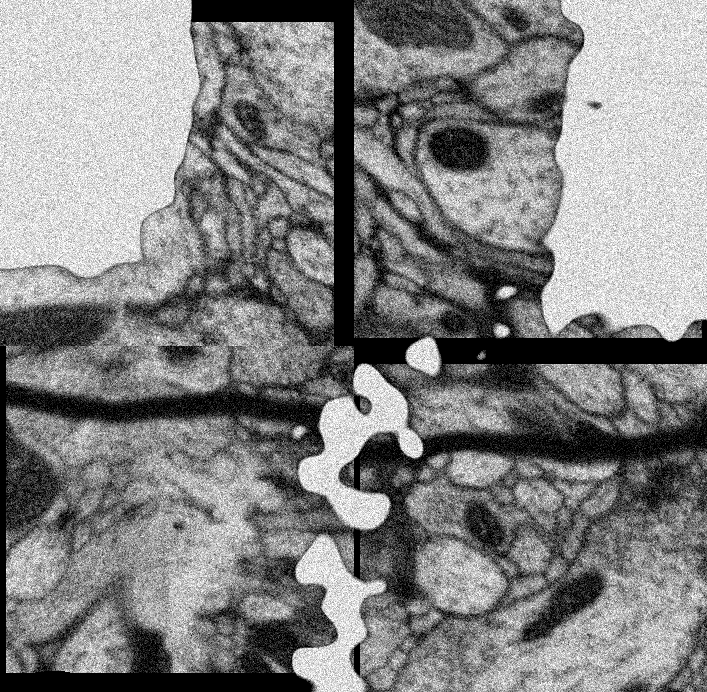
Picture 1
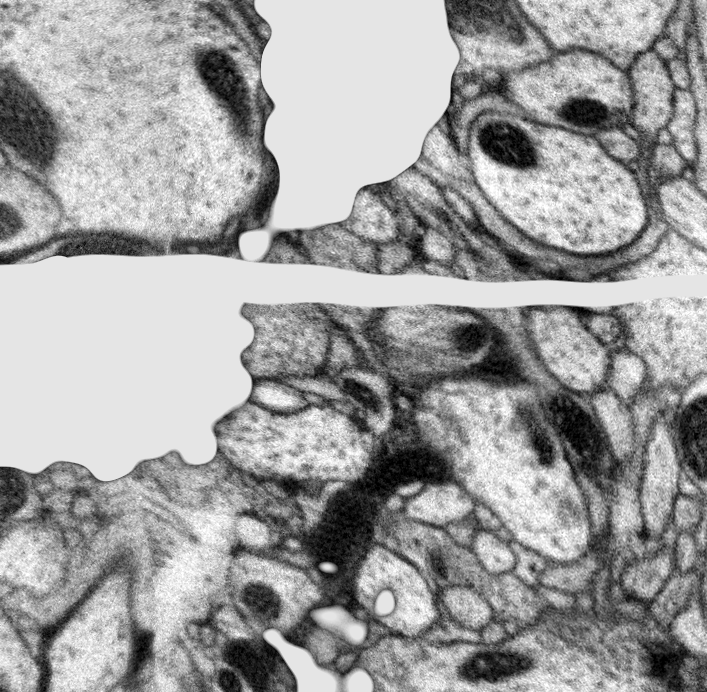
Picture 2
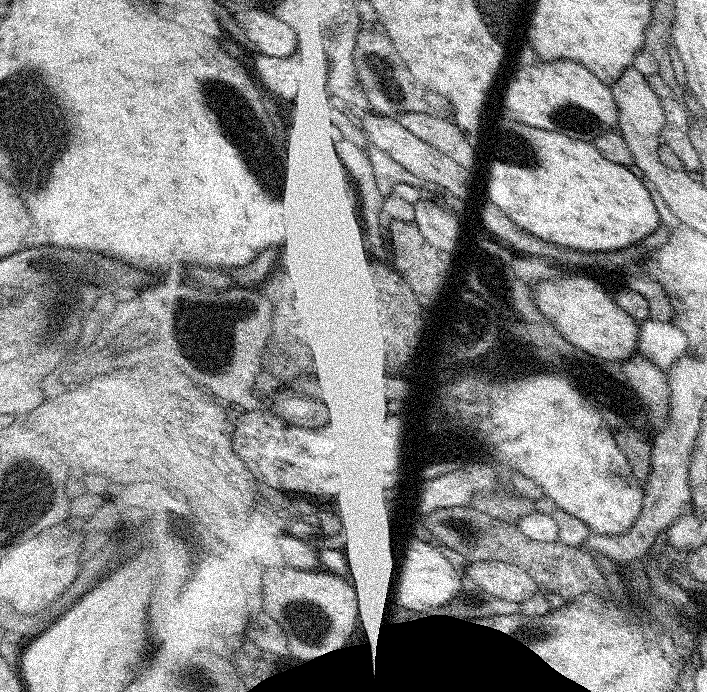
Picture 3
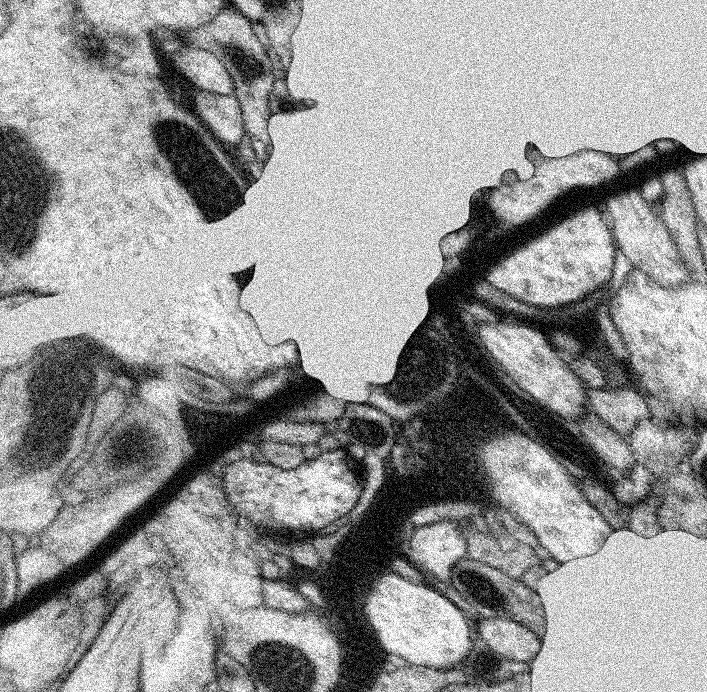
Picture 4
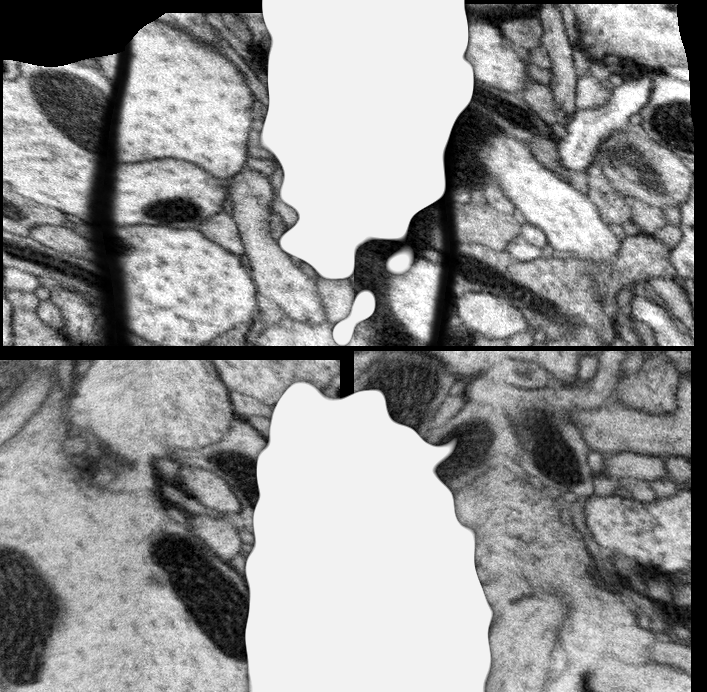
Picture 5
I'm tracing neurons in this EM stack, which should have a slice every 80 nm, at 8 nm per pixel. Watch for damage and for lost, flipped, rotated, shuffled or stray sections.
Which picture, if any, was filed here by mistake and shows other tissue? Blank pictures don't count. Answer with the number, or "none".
none

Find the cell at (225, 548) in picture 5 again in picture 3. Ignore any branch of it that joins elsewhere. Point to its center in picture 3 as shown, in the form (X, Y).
(286, 78)

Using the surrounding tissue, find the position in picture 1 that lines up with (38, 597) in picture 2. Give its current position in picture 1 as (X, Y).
(39, 610)

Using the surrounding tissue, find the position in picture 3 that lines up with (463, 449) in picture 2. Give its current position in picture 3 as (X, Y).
(490, 431)

